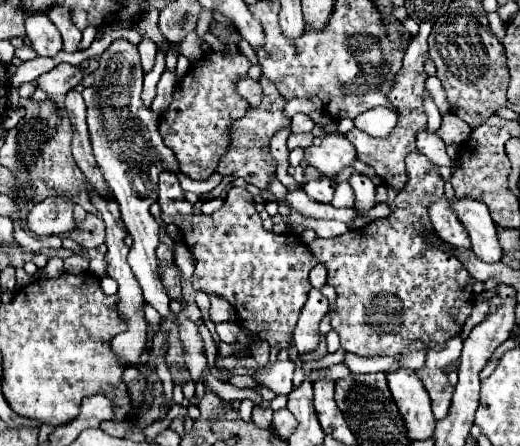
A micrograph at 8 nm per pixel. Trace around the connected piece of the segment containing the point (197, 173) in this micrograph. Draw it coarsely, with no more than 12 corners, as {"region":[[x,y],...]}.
{"region":[[231,22],[229,46],[191,64],[159,116],[179,170],[207,180],[227,152],[251,62]]}

